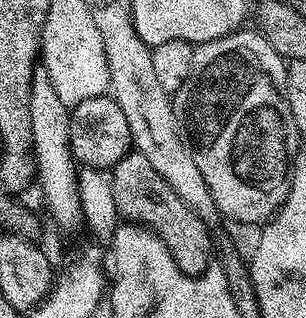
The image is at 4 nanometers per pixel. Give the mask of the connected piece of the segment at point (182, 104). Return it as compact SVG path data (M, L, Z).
M239 28L221 38L199 43L192 52L192 71L190 72L190 76L184 81L182 88L176 91L172 98L172 111L176 117L176 125L179 129L180 137L188 145L190 156L194 156L194 164L198 164L198 169L202 172L202 180L206 180L206 184L210 188L210 196L214 196L214 202L220 210L221 215L225 219L233 218L236 222L257 222L257 224L263 224L280 211L281 204L287 199L290 179L290 150L288 154L289 123L286 121L288 99L282 93L281 87L280 90L276 87L276 81L279 78L281 81L286 74L285 59L270 45L262 33L257 32L255 29L253 30Z

